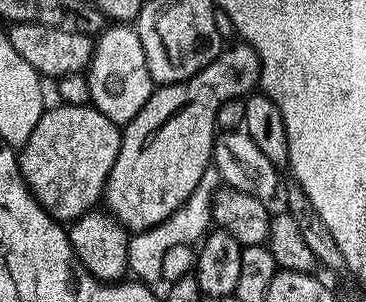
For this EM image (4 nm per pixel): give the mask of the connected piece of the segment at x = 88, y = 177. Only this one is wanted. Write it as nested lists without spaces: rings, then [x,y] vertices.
[[[92,104],[54,105],[54,109],[46,108],[41,114],[35,131],[31,131],[31,139],[20,146],[17,162],[34,199],[56,221],[72,223],[104,198],[111,167],[119,159],[123,129]]]

